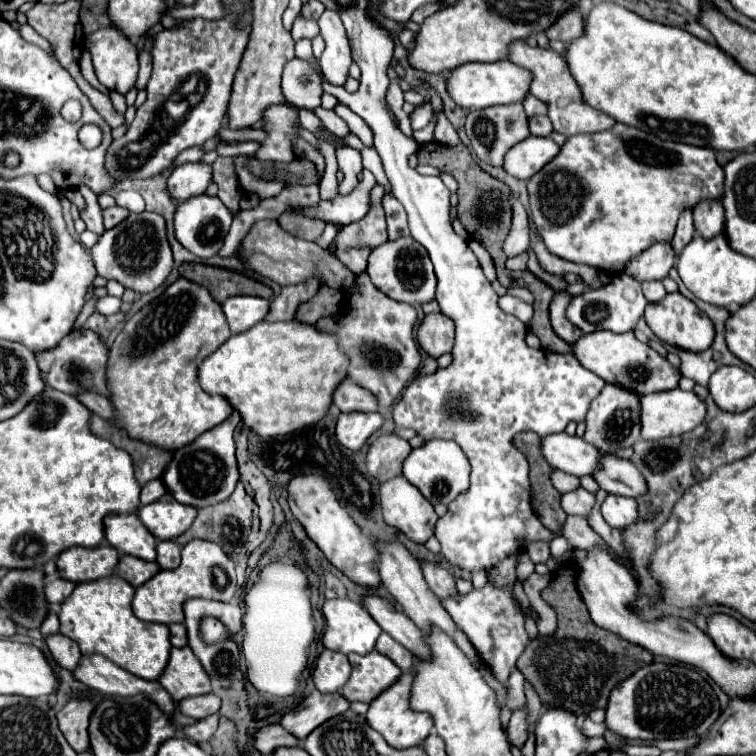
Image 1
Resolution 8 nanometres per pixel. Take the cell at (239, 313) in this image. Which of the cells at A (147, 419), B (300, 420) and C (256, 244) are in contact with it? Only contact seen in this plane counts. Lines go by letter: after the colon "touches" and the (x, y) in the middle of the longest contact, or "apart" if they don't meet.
A: touches (226, 318)
B: touches (249, 328)
C: apart

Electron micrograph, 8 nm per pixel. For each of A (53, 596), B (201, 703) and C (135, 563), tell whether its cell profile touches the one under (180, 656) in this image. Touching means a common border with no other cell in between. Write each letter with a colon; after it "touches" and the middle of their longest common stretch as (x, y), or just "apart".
A: apart
B: touches (196, 695)
C: apart

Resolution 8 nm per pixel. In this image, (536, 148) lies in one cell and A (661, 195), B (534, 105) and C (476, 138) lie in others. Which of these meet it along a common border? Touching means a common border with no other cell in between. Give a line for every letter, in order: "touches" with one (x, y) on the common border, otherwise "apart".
A: touches (545, 164)
B: apart
C: touches (511, 147)

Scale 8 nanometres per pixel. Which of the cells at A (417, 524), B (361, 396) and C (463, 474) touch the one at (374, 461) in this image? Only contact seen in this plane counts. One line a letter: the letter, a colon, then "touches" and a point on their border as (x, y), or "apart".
A: touches (391, 478)
B: apart
C: touches (404, 461)

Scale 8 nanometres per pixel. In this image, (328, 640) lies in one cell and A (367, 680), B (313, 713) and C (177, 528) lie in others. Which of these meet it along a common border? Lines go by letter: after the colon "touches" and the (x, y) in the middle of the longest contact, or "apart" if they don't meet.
A: touches (359, 653)
B: apart
C: apart

